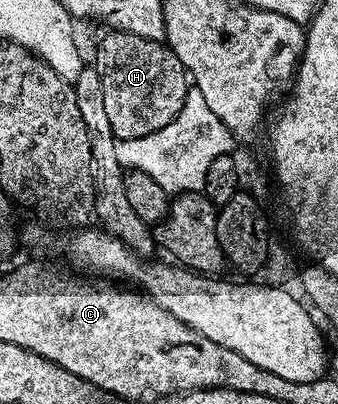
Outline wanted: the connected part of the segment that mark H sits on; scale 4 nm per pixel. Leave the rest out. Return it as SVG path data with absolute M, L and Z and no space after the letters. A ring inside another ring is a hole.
M129 32L105 33L96 48L94 67L102 80L110 130L117 140L154 134L182 110L190 87L190 73L167 43Z

